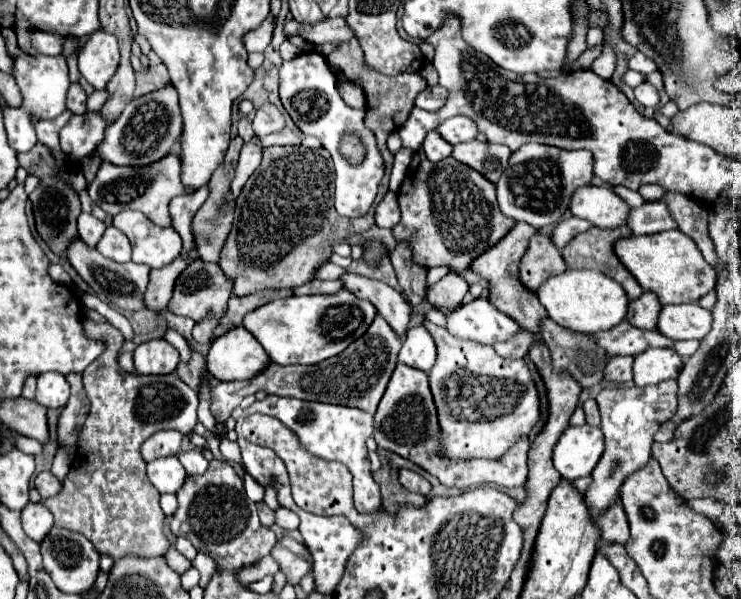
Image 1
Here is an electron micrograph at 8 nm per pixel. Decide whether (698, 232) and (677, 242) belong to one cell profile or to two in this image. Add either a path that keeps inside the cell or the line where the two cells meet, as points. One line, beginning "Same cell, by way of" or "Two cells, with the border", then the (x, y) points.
Two cells, with the border (678, 229), (693, 239), (703, 258), (715, 268), (718, 274)

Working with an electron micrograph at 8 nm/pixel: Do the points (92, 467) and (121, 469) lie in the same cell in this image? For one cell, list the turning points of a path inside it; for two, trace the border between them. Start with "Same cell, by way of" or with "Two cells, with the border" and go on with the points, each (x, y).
Same cell, by way of (93, 466)

